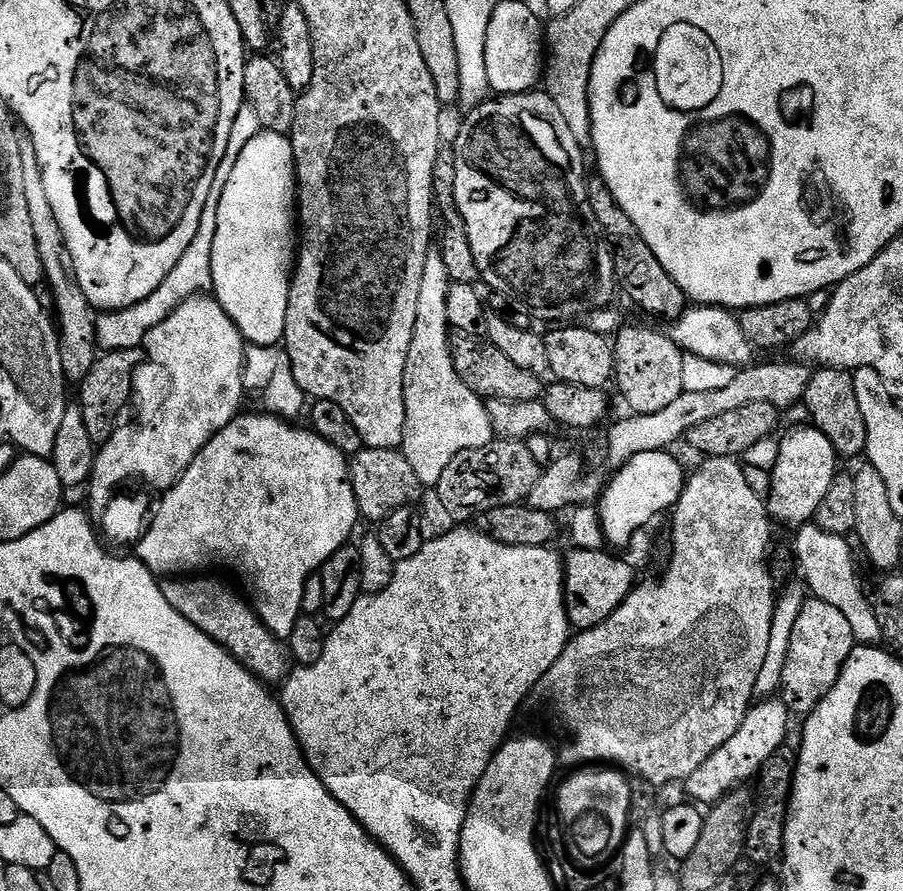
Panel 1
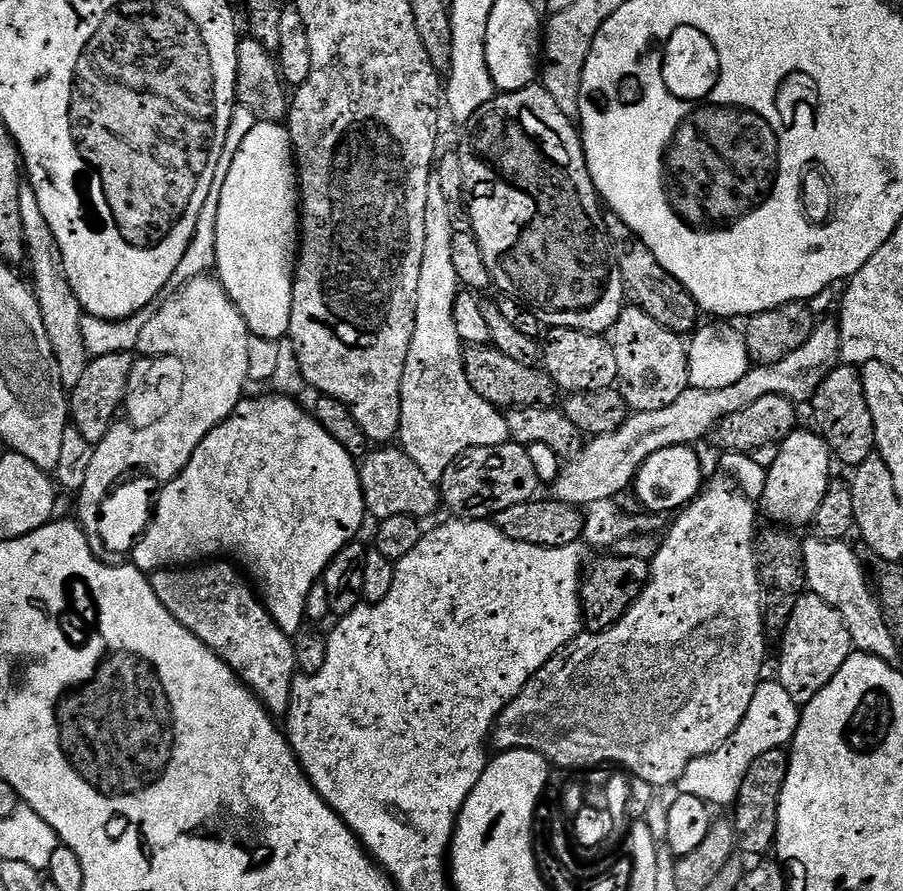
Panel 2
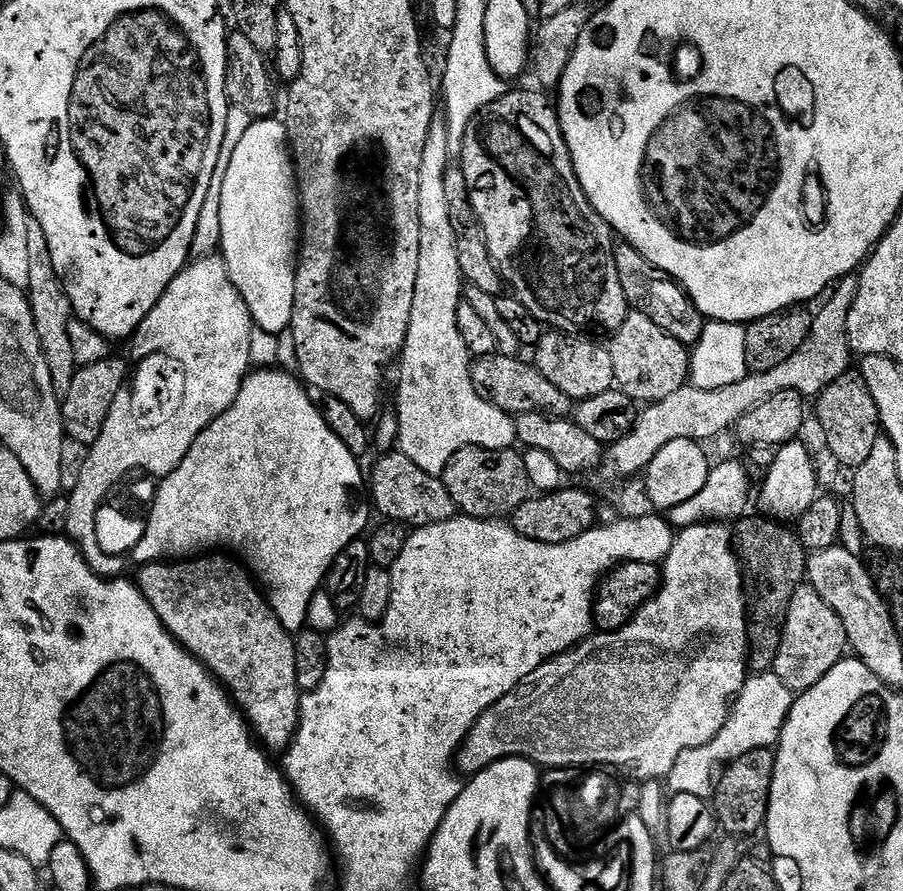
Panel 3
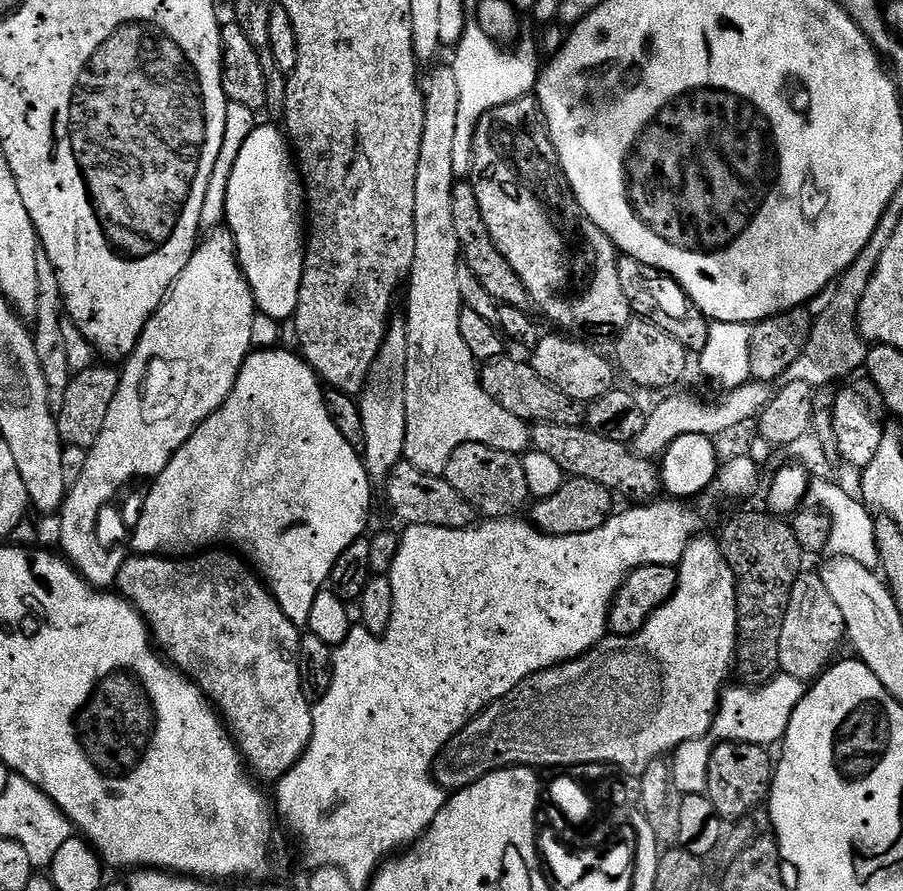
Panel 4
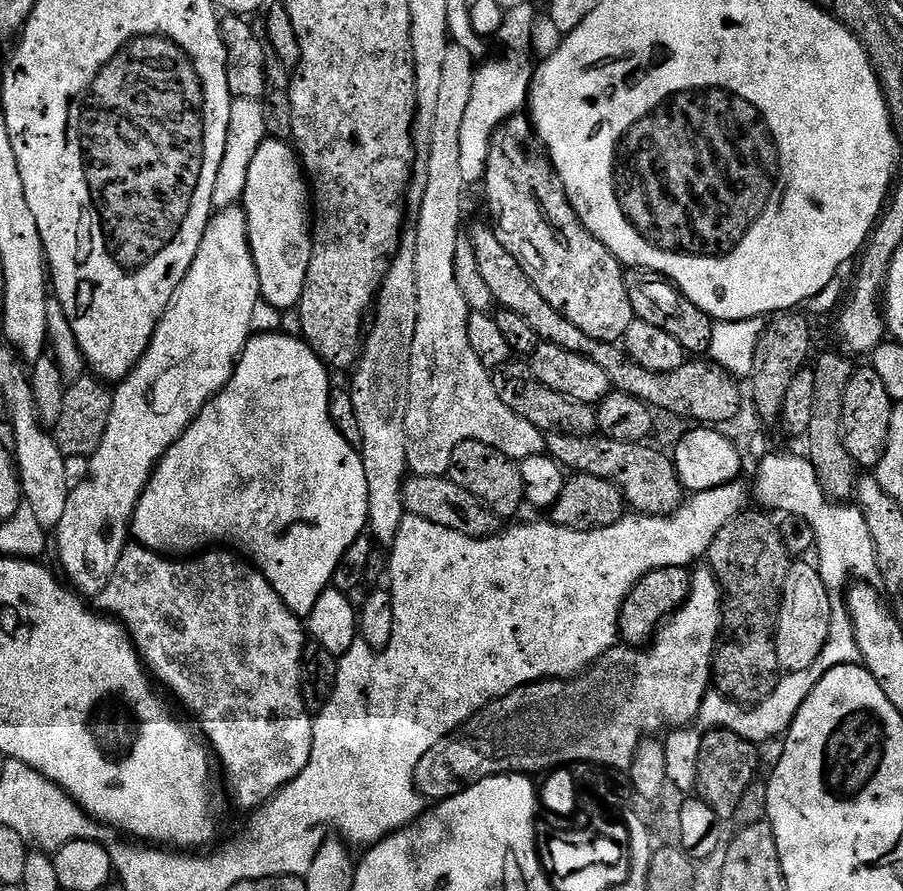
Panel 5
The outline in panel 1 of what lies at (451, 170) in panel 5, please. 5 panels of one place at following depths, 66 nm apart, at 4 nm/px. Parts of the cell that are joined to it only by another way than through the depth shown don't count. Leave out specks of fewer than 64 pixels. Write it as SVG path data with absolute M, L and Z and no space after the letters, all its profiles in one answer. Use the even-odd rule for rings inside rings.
M439 250L429 251L426 270L422 270L422 290L418 294L418 322L404 371L406 426L402 445L402 453L424 486L435 486L455 456L486 446L494 439L487 403L462 382L452 361L454 344L451 339L448 341L450 325L446 314L449 287L442 254Z

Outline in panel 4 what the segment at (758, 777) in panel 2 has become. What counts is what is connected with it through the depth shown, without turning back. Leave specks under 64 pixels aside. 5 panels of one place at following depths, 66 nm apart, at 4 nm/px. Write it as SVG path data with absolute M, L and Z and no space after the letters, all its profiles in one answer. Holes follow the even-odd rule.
M720 742L708 757L707 798L721 821L735 822L757 811L767 801L774 775L774 756L759 744Z

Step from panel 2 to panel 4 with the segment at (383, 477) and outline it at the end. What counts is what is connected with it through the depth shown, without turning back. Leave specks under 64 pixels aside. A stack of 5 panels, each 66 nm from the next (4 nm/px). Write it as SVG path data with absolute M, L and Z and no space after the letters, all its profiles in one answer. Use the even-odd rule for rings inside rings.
M400 461L385 481L386 496L393 512L405 525L442 526L443 529L473 527L478 514L441 476L426 475L408 461Z

